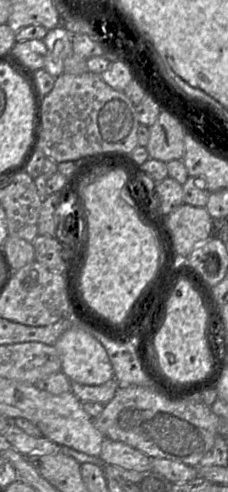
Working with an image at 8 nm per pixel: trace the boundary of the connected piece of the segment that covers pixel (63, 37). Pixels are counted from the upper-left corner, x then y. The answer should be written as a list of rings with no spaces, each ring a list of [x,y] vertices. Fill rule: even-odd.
[[[62,25],[48,30],[43,39],[47,47],[44,69],[54,78],[64,73],[63,64],[66,57],[72,52],[73,34]]]

